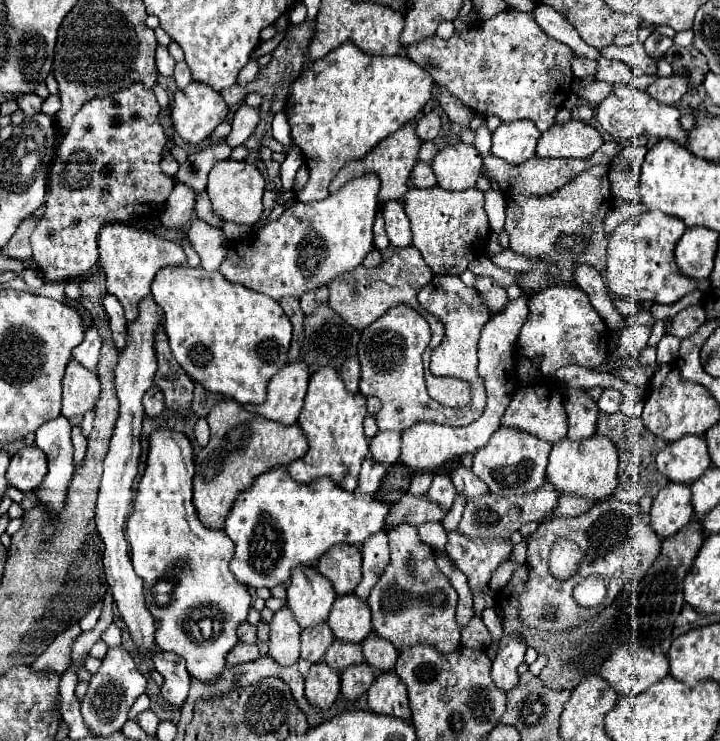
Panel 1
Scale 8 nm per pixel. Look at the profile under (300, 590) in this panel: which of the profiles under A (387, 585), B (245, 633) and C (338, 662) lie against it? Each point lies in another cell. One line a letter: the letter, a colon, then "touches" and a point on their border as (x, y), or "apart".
A: apart
B: apart
C: apart

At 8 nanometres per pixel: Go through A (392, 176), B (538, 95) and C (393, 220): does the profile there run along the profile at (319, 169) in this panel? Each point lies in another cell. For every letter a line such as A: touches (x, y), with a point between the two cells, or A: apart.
A: touches (366, 153)
B: touches (420, 66)
C: apart

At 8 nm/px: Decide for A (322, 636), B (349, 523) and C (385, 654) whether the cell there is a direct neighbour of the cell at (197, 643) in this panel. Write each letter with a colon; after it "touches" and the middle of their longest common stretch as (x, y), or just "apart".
A: apart
B: touches (232, 559)
C: apart

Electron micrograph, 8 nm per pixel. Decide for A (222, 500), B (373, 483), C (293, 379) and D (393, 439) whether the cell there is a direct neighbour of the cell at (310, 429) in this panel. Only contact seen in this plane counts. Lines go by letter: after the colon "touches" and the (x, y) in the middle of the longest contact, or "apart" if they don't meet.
A: touches (307, 443)
B: touches (359, 472)
C: touches (304, 397)
D: touches (368, 447)

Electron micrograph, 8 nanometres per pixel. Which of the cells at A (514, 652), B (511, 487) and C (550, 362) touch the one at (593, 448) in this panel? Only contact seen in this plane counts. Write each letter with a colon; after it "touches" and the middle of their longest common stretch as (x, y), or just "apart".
A: apart
B: touches (547, 463)
C: apart

